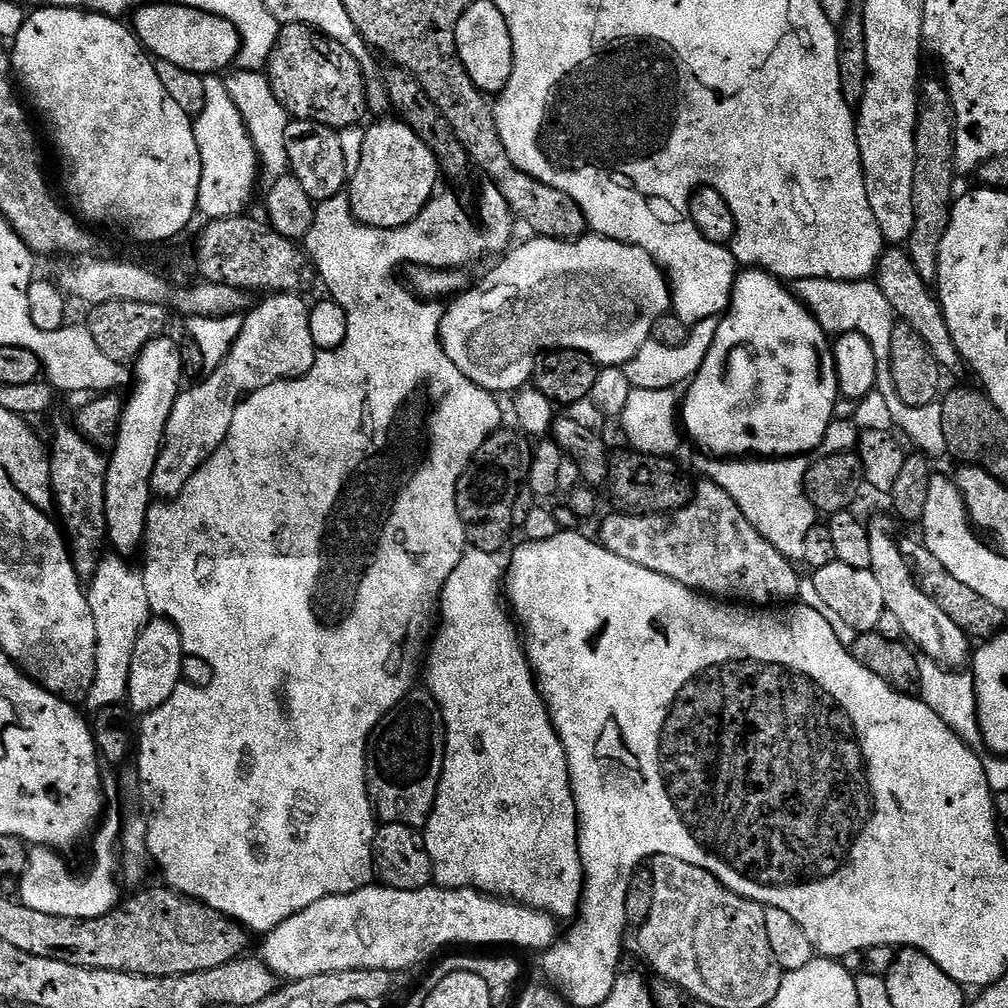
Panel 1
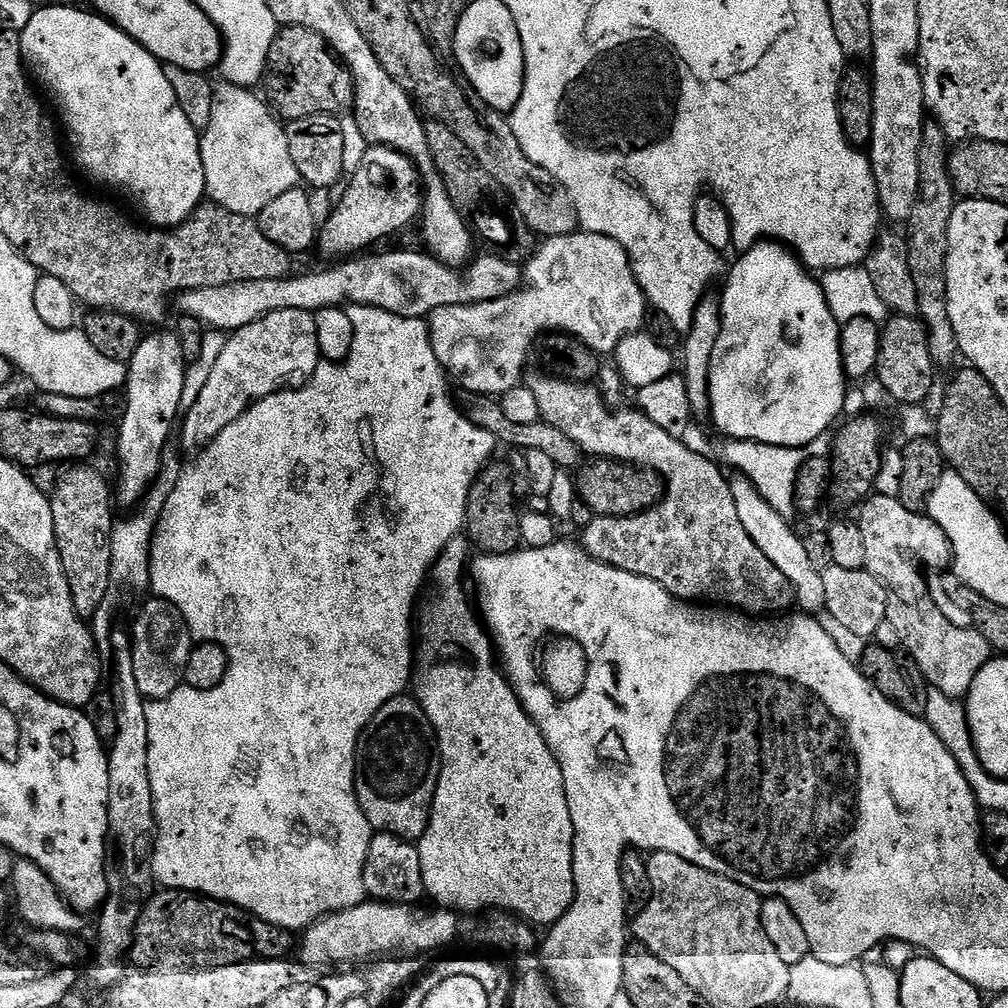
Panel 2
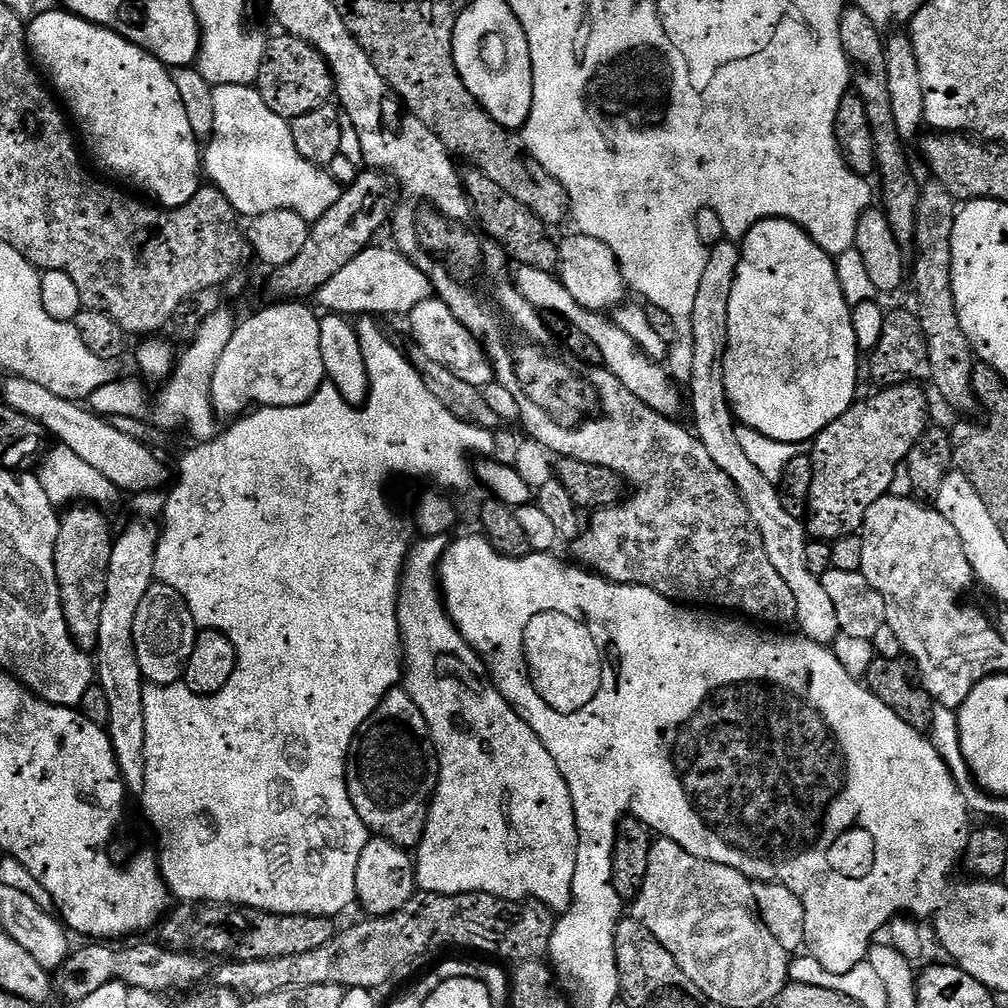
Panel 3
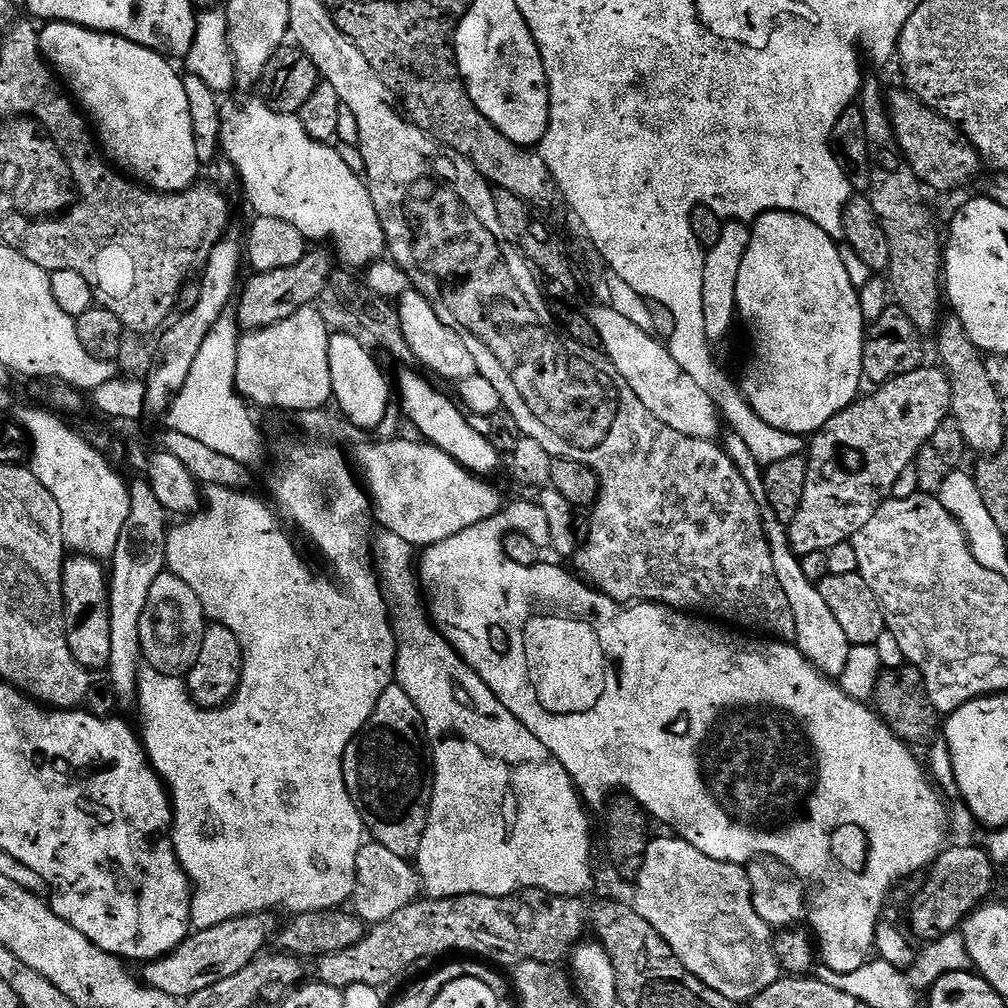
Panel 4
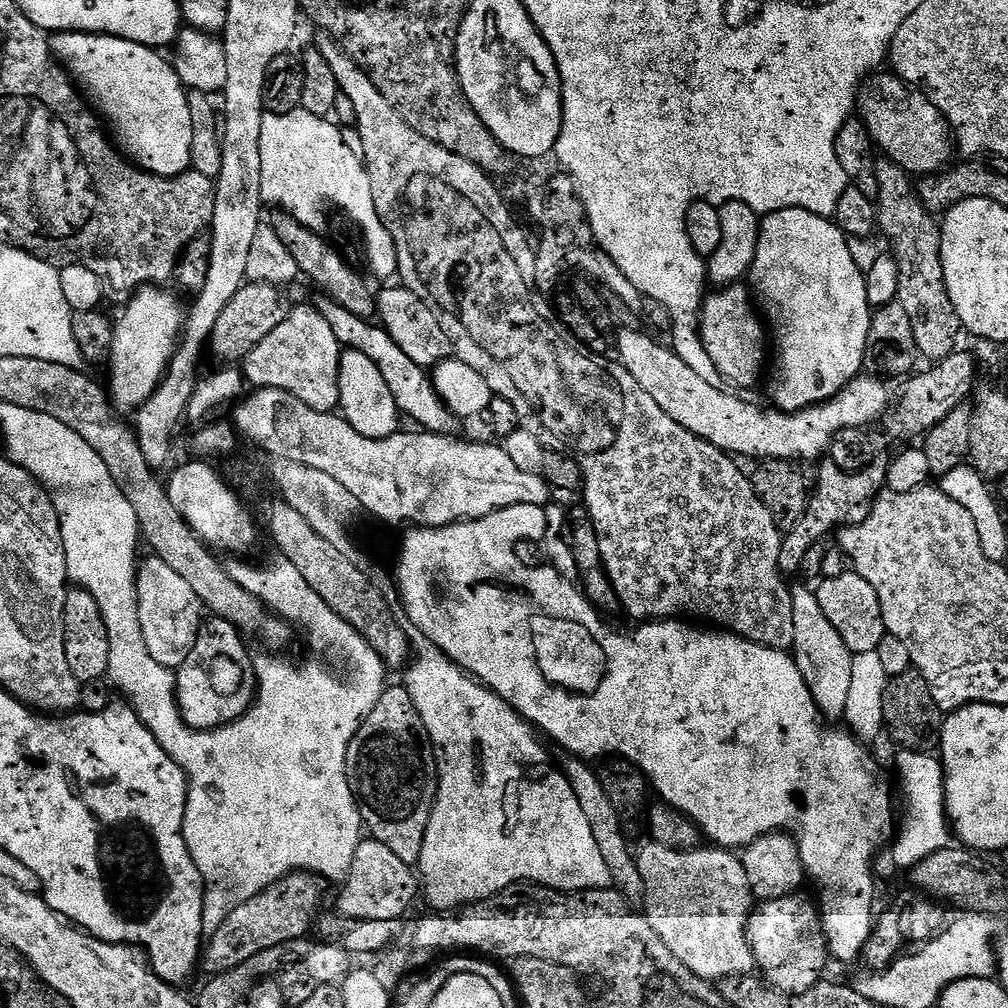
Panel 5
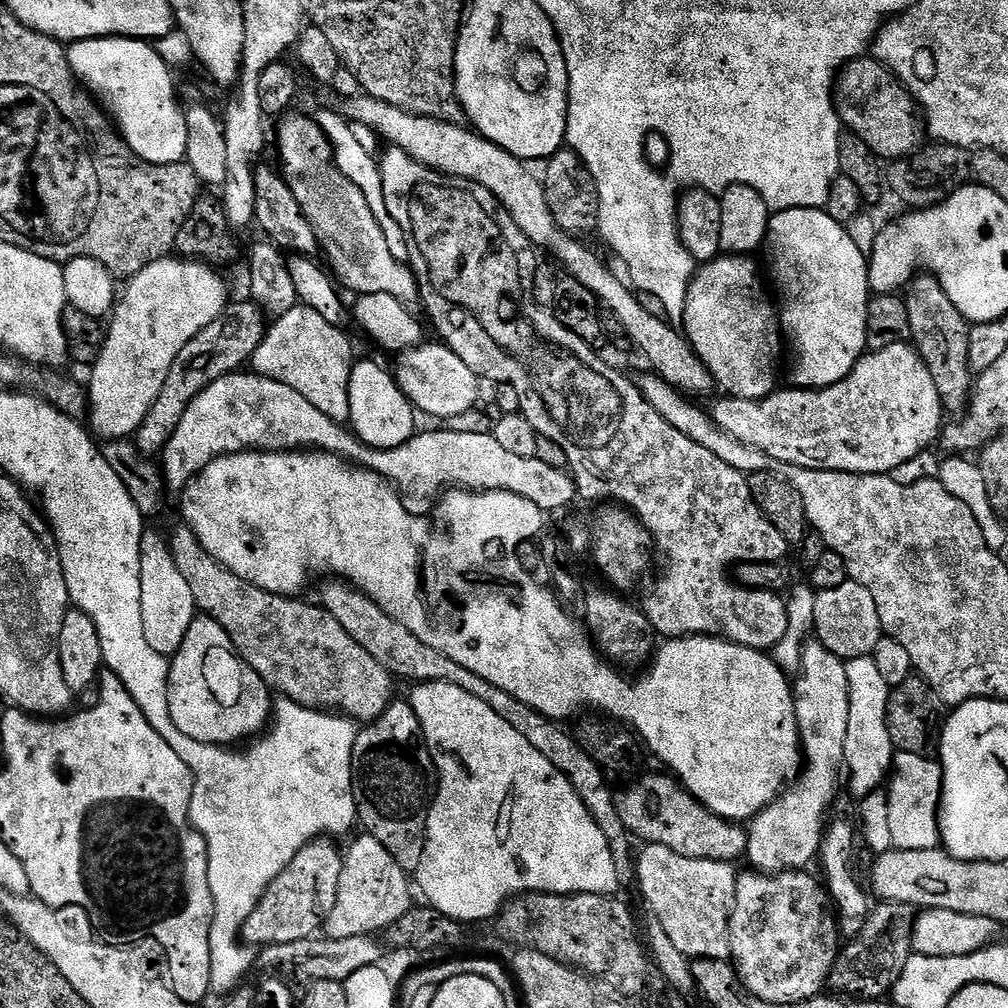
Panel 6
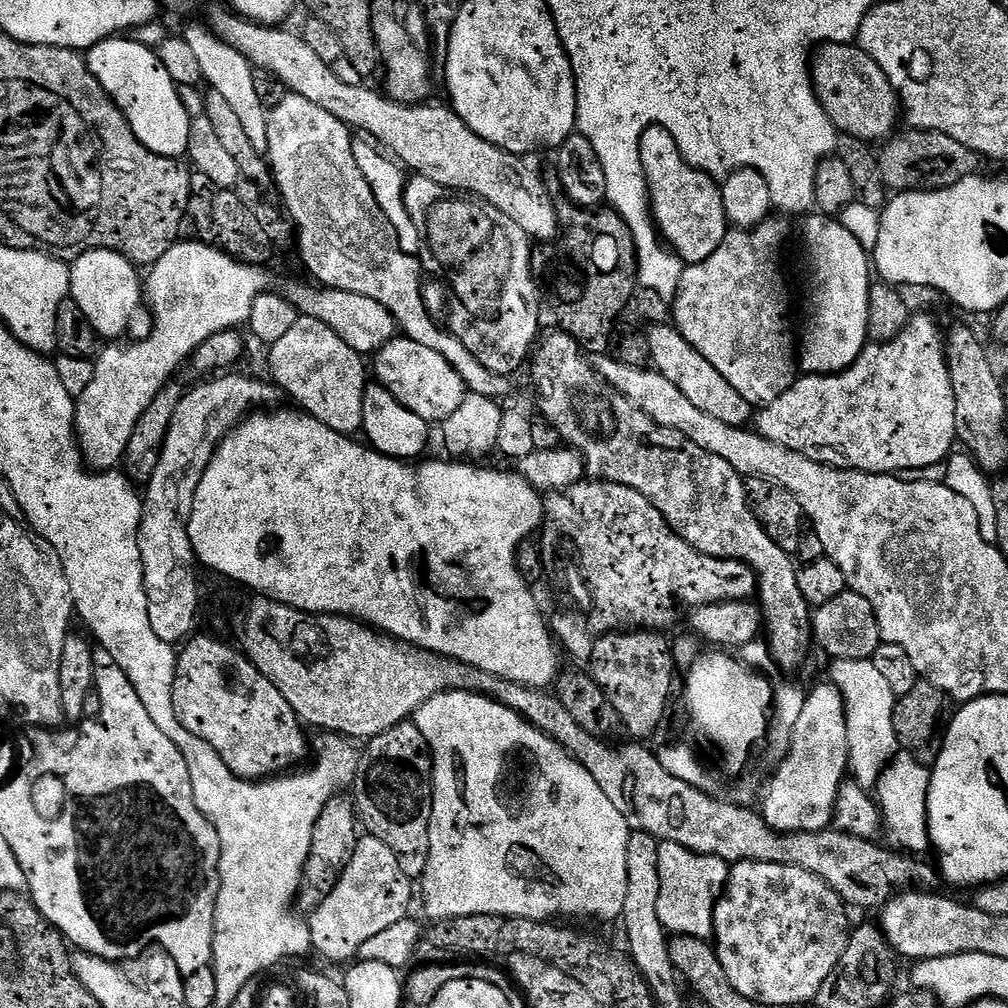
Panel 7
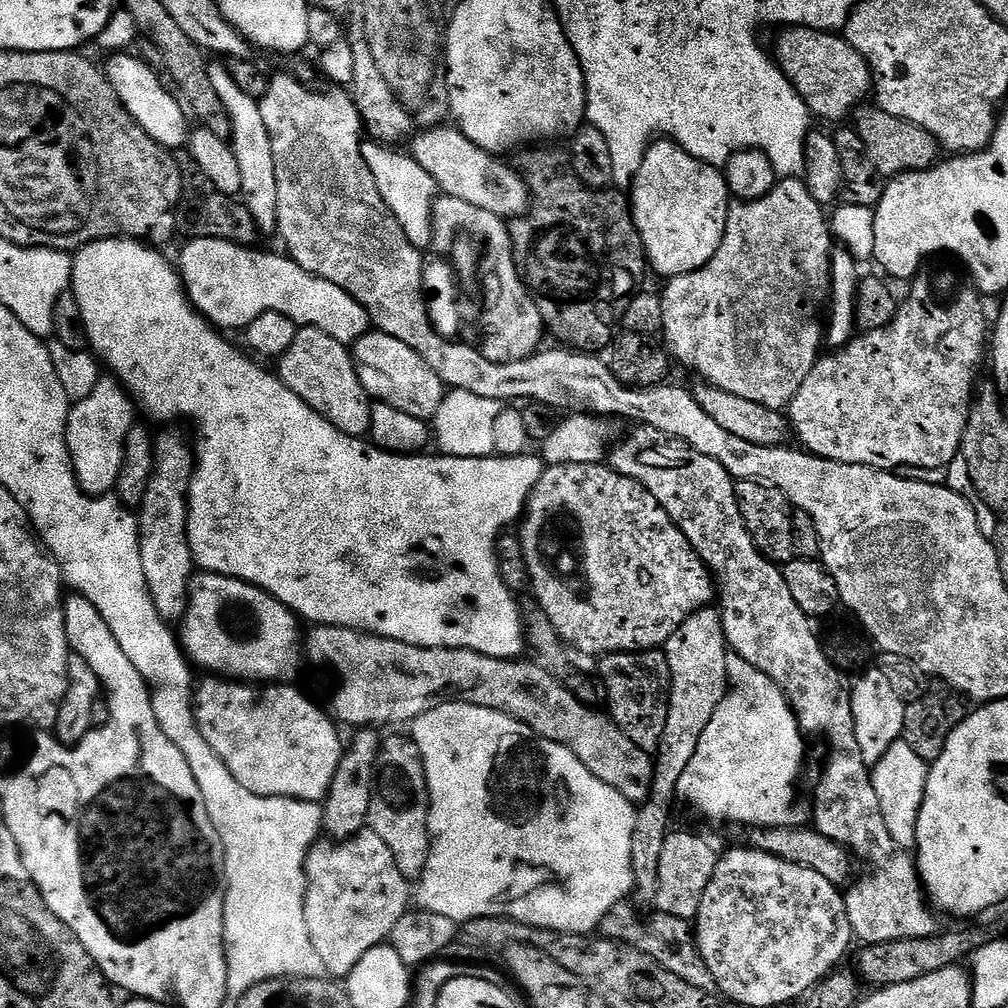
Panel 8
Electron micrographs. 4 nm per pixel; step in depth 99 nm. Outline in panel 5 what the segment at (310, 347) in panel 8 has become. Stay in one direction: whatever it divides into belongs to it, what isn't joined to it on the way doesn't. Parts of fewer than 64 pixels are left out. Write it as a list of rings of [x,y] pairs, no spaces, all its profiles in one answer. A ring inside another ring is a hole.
[[[293,307],[282,326],[276,327],[242,362],[242,375],[253,389],[277,388],[294,394],[306,406],[319,412],[340,408],[339,362],[342,347],[330,325],[315,307]]]

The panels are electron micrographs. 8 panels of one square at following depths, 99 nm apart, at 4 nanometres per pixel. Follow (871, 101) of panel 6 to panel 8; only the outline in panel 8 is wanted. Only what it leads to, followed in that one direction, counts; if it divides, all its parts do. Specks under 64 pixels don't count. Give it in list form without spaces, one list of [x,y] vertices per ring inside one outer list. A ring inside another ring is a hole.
[[[784,28],[781,33],[781,36],[776,40],[774,59],[786,74],[786,78],[794,86],[794,90],[798,90],[798,94],[806,102],[809,112],[817,121],[847,121],[844,119],[847,116],[849,119],[856,109],[867,101],[864,100],[867,96],[869,99],[874,88],[872,68],[866,62],[866,58],[862,58],[862,54],[858,54],[858,50],[854,50],[854,46],[850,46],[850,42],[844,39],[843,35],[835,32],[823,32],[813,28]]]

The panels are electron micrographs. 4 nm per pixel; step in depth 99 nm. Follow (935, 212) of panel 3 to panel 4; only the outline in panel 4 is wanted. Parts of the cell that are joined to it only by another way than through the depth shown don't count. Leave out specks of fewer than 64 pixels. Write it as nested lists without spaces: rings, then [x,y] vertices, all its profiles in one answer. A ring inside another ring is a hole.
[[[954,314],[945,315],[941,319],[934,339],[936,339],[936,352],[940,355],[939,363],[948,373],[948,381],[952,383],[951,415],[954,420],[956,416],[956,421],[954,421],[956,431],[962,434],[965,445],[971,451],[973,448],[974,451],[981,452],[979,455],[984,458],[995,455],[996,452],[1002,450],[1002,446],[1006,443],[1006,436],[1004,436],[1006,418],[1002,414],[1002,402],[998,398],[998,390],[994,390],[994,382],[990,382],[990,374],[986,374],[985,357],[980,349],[974,346],[974,342],[970,342],[970,338],[966,334],[966,326],[962,326],[962,322]]]

